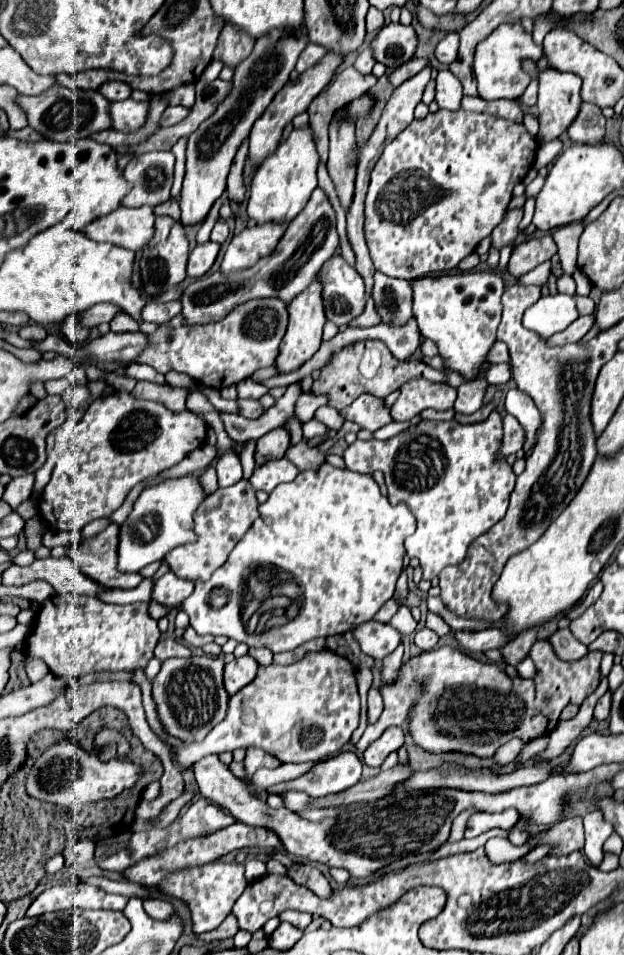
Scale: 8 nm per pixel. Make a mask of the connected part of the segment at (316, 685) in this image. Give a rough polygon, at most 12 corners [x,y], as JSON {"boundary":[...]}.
{"boundary":[[326,648],[260,666],[186,768],[260,748],[338,754],[356,730],[356,670]]}

